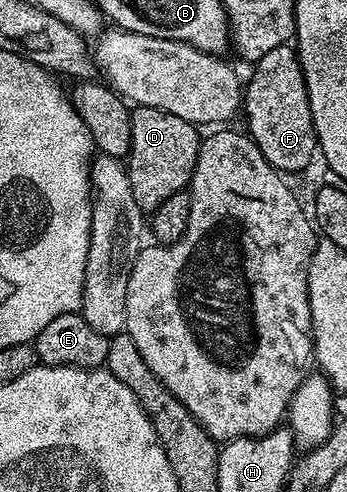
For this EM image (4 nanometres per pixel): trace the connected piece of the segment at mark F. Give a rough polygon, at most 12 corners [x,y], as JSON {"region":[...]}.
{"region":[[268,50],[244,84],[248,135],[277,172],[316,156],[298,53]]}

